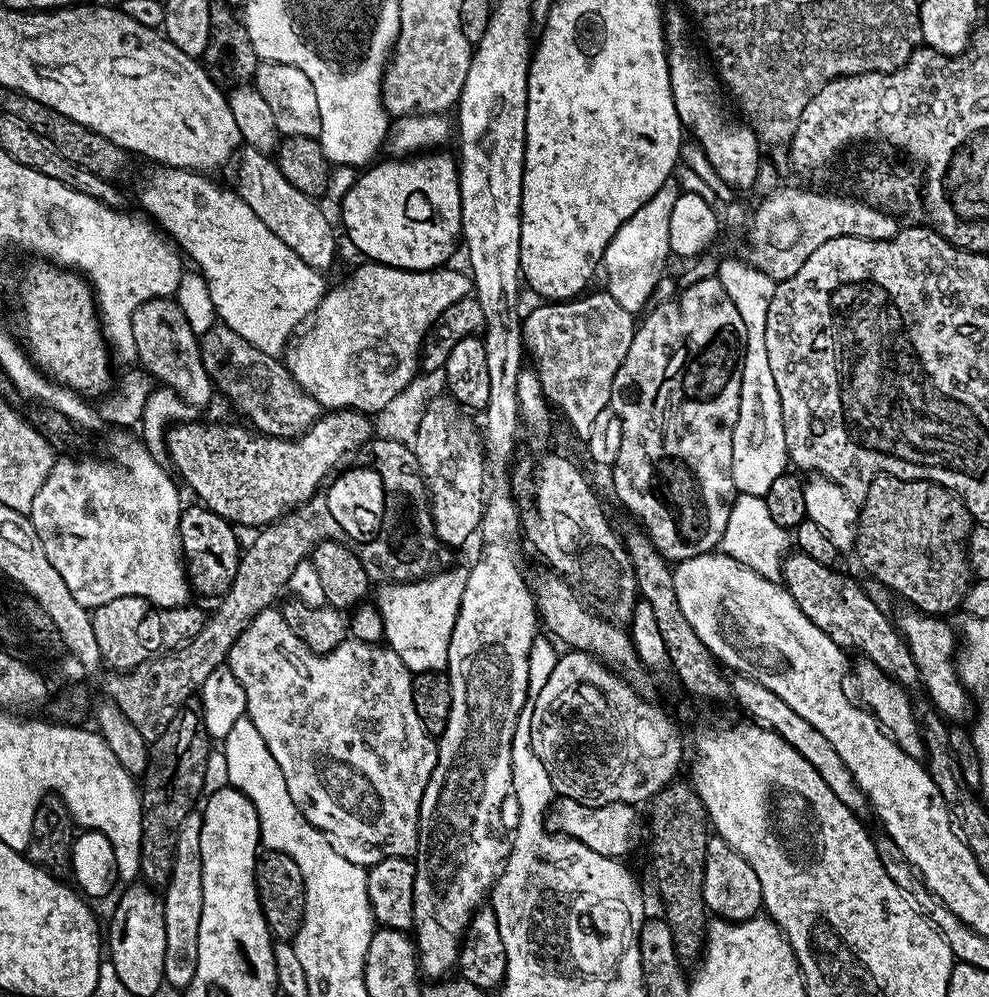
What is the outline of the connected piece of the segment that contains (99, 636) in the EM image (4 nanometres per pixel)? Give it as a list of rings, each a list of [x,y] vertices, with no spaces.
[[[123,596],[91,609],[94,638],[98,642],[101,661],[107,667],[109,664],[108,668],[112,670],[129,670],[187,644],[202,631],[206,621],[206,612],[192,607],[157,608],[137,596]]]

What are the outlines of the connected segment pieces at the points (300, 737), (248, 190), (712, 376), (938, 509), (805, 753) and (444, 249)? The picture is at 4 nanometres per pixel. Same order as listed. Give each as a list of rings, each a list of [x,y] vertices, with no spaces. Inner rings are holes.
[[[271,606],[262,609],[234,642],[229,650],[226,666],[232,671],[234,678],[238,678],[242,690],[246,690],[246,715],[254,722],[258,734],[262,734],[262,742],[266,742],[270,754],[274,754],[274,762],[278,762],[278,770],[282,770],[282,778],[286,778],[286,790],[290,790],[294,806],[298,806],[300,813],[332,841],[334,850],[338,850],[338,854],[342,854],[342,858],[346,858],[351,864],[361,866],[371,866],[386,858],[415,857],[416,848],[420,845],[422,794],[430,782],[430,774],[434,774],[437,741],[424,729],[422,718],[418,718],[418,710],[414,710],[413,673],[408,671],[402,658],[398,658],[398,654],[394,654],[387,646],[355,638],[343,640],[334,650],[320,656],[311,652],[306,642],[302,642],[302,638],[298,638],[298,634],[294,634],[294,630],[286,626],[283,611]]]
[[[245,147],[235,164],[234,191],[240,200],[246,202],[246,206],[250,206],[250,210],[254,210],[254,214],[266,222],[267,228],[274,230],[274,234],[282,238],[282,242],[286,242],[286,246],[294,250],[298,258],[302,258],[302,262],[306,262],[306,266],[328,270],[336,260],[336,232],[327,214],[316,205],[319,203],[313,197],[302,194],[294,182],[286,182],[275,159],[256,148]]]
[[[712,276],[698,281],[688,289],[681,291],[673,300],[655,305],[653,312],[643,321],[639,321],[634,338],[630,342],[630,350],[626,350],[626,358],[622,358],[622,366],[618,366],[618,374],[614,374],[612,387],[612,403],[610,407],[618,414],[622,422],[622,450],[618,450],[618,458],[611,465],[612,488],[616,496],[633,512],[635,519],[642,522],[642,527],[654,546],[669,562],[679,562],[686,558],[694,558],[698,554],[713,551],[723,538],[727,519],[734,499],[732,486],[732,435],[738,422],[740,409],[740,391],[742,390],[742,366],[744,365],[744,339],[746,326],[742,322],[742,314],[738,314],[738,306],[730,302],[730,294],[722,286],[719,278]],[[650,491],[656,496],[644,496]]]
[[[876,476],[866,498],[859,505],[856,522],[855,555],[860,555],[864,568],[880,584],[909,600],[913,609],[929,616],[947,617],[947,612],[964,603],[970,583],[968,567],[968,535],[972,533],[973,518],[964,501],[933,480],[903,480],[897,476]]]
[[[737,675],[735,679],[736,681],[733,679],[730,684],[731,699],[733,701],[736,699],[752,715],[749,717],[755,723],[772,729],[787,744],[794,746],[794,750],[798,750],[798,754],[802,754],[802,758],[806,758],[806,762],[810,762],[810,766],[814,766],[814,770],[818,770],[818,774],[822,774],[822,782],[826,782],[826,786],[830,786],[830,790],[834,790],[834,794],[838,794],[838,798],[847,808],[860,810],[860,807],[865,807],[864,794],[854,782],[850,770],[846,770],[846,766],[842,762],[842,758],[838,758],[838,752],[834,750],[834,746],[830,746],[830,742],[826,742],[826,738],[822,738],[822,734],[818,734],[818,730],[814,730],[814,726],[810,726],[810,722],[806,722],[806,718],[794,714],[794,710],[790,710],[790,706],[786,706],[786,702],[782,702],[782,698],[778,698],[778,694],[766,690],[766,686],[754,682],[749,676]]]
[[[432,150],[427,154],[417,154],[407,158],[388,158],[385,161],[385,164],[376,162],[367,170],[361,171],[359,173],[361,176],[349,186],[348,193],[340,204],[340,220],[344,223],[344,232],[348,235],[349,242],[369,261],[388,264],[391,268],[402,268],[405,272],[431,272],[434,268],[447,265],[451,261],[448,259],[451,258],[452,251],[458,248],[458,241],[462,236],[460,231],[460,170],[457,161],[453,157],[451,160],[444,150]]]

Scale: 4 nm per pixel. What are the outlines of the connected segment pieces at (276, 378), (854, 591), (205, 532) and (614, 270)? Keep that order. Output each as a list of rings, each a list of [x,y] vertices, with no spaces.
[[[216,323],[199,337],[200,357],[204,369],[213,380],[215,389],[224,392],[229,402],[247,419],[261,435],[295,440],[321,415],[316,401],[310,400],[277,357],[258,350],[240,334]]]
[[[799,550],[791,553],[786,564],[786,587],[788,593],[798,602],[802,614],[814,622],[838,647],[845,650],[853,648],[863,656],[863,659],[874,662],[891,676],[897,684],[905,686],[921,683],[920,669],[917,667],[908,643],[904,639],[899,627],[888,621],[888,616],[860,589],[856,580],[835,572],[835,567],[814,562],[814,558],[806,558]]]
[[[203,506],[196,508],[185,507],[180,514],[180,551],[182,559],[186,565],[189,585],[196,588],[204,596],[214,596],[221,598],[230,590],[234,582],[235,575],[238,574],[239,560],[242,553],[242,543],[236,537],[237,529],[227,520],[223,520],[218,514],[214,514],[210,509]]]
[[[675,178],[667,180],[658,194],[654,194],[654,198],[650,198],[650,202],[646,202],[646,206],[638,210],[638,214],[624,223],[606,246],[602,261],[603,267],[608,267],[606,290],[614,298],[614,302],[622,306],[622,310],[638,314],[644,303],[647,305],[651,301],[655,283],[665,271],[664,263],[670,259],[670,214],[681,193],[681,186]]]

